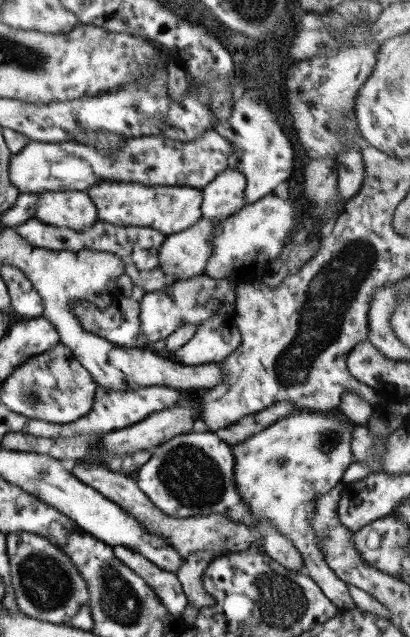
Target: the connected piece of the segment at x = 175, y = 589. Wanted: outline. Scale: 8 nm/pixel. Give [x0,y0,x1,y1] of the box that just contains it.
[113,546,187,616]

